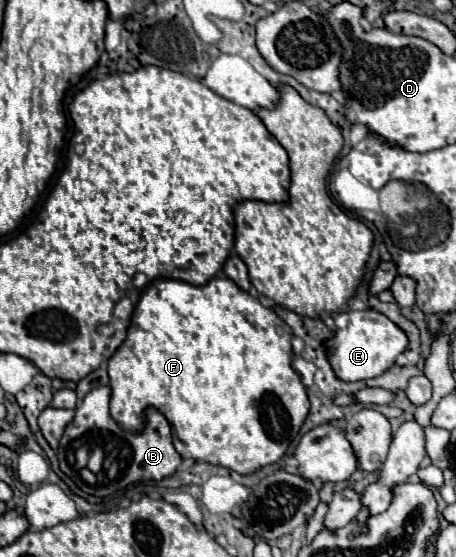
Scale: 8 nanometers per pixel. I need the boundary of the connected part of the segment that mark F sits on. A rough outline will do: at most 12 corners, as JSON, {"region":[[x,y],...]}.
{"region":[[226,277],[158,279],[108,361],[194,461],[276,463],[310,411],[292,329]]}

